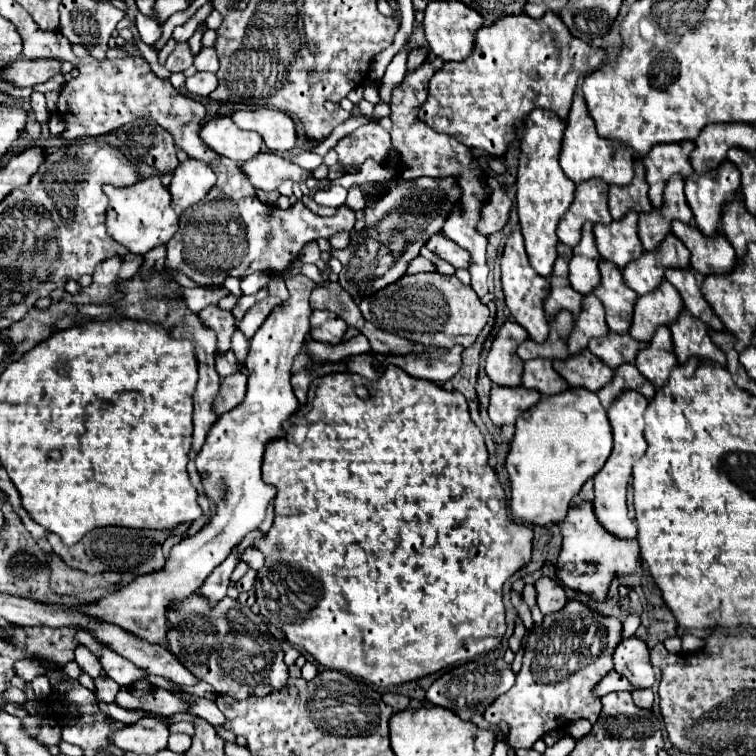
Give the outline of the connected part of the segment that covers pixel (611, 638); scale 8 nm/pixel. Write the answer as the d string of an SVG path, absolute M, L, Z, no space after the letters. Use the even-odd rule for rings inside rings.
M568 600L568 604L558 610L558 614L544 616L540 626L534 626L526 638L526 654L522 668L516 676L516 684L502 696L498 696L484 712L484 718L490 724L508 722L510 724L510 746L512 748L532 748L536 740L540 740L550 730L560 730L568 722L576 722L580 718L596 722L602 704L594 694L596 684L614 668L612 654L622 640L622 622L616 616L602 616L590 610L586 604L578 600Z

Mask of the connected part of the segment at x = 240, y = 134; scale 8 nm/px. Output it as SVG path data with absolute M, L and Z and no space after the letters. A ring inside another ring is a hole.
M230 116L212 118L202 128L202 140L220 156L246 162L262 152L262 138L254 132L238 128Z

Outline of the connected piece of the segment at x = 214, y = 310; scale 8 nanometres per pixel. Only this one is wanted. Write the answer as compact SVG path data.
M206 306L200 314L202 324L206 324L210 330L216 332L218 348L216 354L224 356L230 350L230 338L234 334L234 316L230 310L222 310L220 306Z

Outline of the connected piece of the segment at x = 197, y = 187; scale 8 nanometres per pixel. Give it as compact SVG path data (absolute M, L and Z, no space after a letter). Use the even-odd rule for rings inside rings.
M194 158L180 162L170 184L172 204L176 204L178 210L190 208L210 192L214 182L216 182L216 174L214 170L210 170L206 162Z

